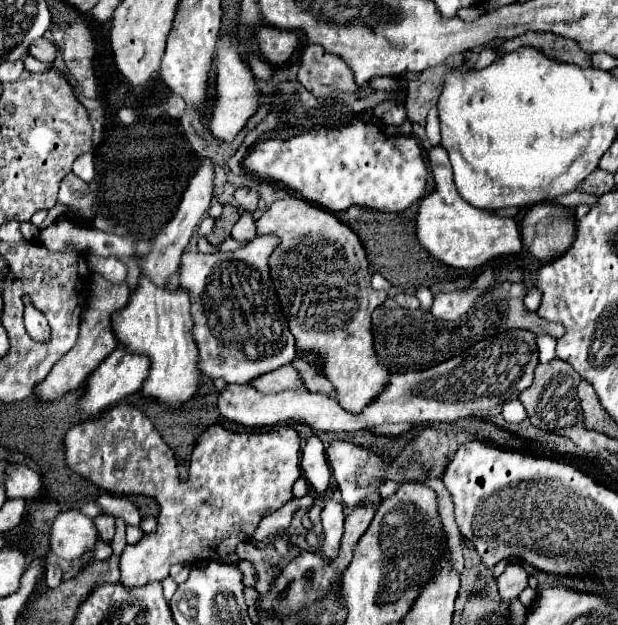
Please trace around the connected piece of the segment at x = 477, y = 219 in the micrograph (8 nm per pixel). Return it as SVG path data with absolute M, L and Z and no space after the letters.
M442 145L432 147L432 151L428 153L428 159L430 159L430 169L432 169L436 187L430 195L426 195L420 201L420 207L418 207L416 237L418 237L420 245L424 249L428 249L428 253L432 257L444 261L446 265L466 269L466 271L484 267L486 263L490 263L492 259L502 257L502 255L512 257L512 255L520 253L522 241L520 241L520 233L518 233L514 219L488 215L486 211L468 205L460 197L460 193L456 191L454 181L452 181L452 167L450 167L446 149Z

